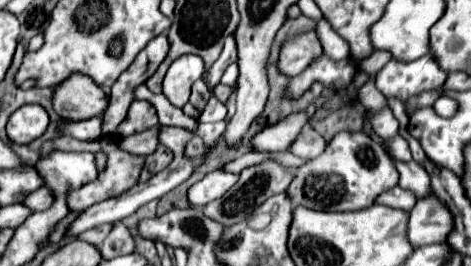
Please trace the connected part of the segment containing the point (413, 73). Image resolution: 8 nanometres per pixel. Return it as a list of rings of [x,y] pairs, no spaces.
[[[422,55],[422,59],[416,59],[412,63],[392,59],[378,71],[376,87],[386,97],[398,97],[406,103],[408,97],[420,91],[440,89],[446,77],[448,75],[436,65],[432,55]]]

